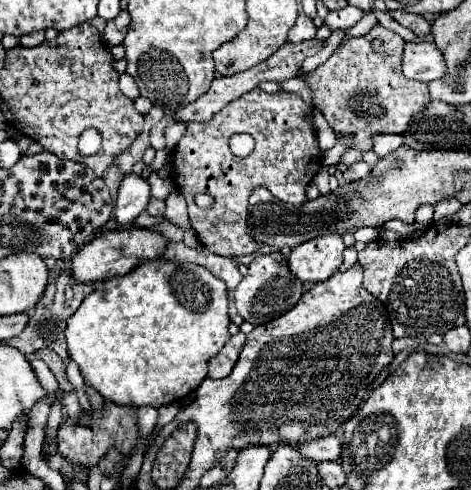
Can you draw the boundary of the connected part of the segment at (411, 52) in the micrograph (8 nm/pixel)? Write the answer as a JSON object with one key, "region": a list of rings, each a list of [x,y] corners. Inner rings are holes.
{"region":[[[405,42],[403,76],[419,82],[431,82],[445,76],[445,60],[433,42]]]}

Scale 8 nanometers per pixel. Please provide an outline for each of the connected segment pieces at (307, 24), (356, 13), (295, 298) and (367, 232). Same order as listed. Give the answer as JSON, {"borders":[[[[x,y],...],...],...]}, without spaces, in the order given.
{"borders":[[[[299,14],[297,22],[295,22],[295,28],[291,28],[291,32],[287,36],[287,42],[295,42],[295,44],[305,42],[309,38],[315,38],[315,32],[317,32],[317,28],[315,28],[313,20],[305,14]]],[[[348,5],[343,10],[329,12],[325,18],[325,24],[329,30],[347,30],[357,24],[367,12]]],[[[271,252],[265,256],[257,256],[249,264],[249,274],[241,280],[241,284],[235,290],[235,304],[243,320],[249,320],[251,324],[259,326],[289,312],[299,302],[301,294],[303,282],[291,276],[291,270],[287,268],[287,258],[281,252]]],[[[359,228],[355,232],[355,242],[373,242],[375,238],[379,238],[377,228]]]]}

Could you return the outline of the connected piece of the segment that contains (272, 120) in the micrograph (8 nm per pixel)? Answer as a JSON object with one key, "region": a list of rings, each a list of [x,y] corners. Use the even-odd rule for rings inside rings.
{"region":[[[253,88],[251,92],[245,92],[243,96],[239,96],[235,102],[229,102],[209,122],[187,124],[183,138],[179,140],[177,148],[171,154],[171,180],[187,200],[189,220],[191,220],[193,230],[197,232],[197,238],[213,254],[239,258],[245,254],[253,254],[261,248],[261,244],[255,240],[255,236],[247,224],[247,200],[249,200],[251,190],[255,186],[267,188],[275,198],[279,198],[281,202],[293,204],[293,206],[301,206],[303,202],[307,202],[305,188],[309,186],[313,176],[323,166],[323,152],[319,148],[311,116],[313,116],[313,108],[309,104],[305,104],[305,100],[295,92],[283,92],[281,90],[281,92],[267,94],[261,88]],[[237,132],[247,132],[255,140],[255,150],[245,158],[239,158],[229,150],[229,138]],[[199,192],[213,196],[215,202],[213,202],[211,210],[201,210],[195,204],[193,198]]]}

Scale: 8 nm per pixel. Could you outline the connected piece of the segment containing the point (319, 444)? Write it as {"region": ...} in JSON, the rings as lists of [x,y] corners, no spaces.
{"region":[[[331,434],[327,438],[311,440],[307,444],[301,444],[299,450],[303,456],[307,456],[313,462],[339,462],[341,456],[341,434]]]}

